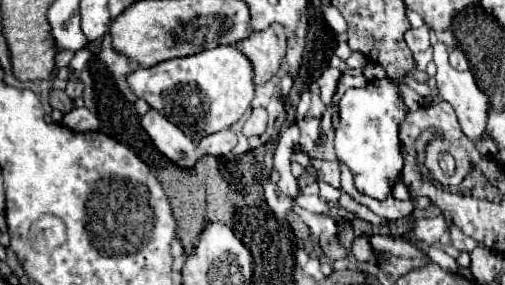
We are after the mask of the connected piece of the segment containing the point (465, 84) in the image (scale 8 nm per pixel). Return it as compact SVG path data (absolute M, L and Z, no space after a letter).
M437 42L437 44L433 46L433 60L435 60L435 64L437 64L437 74L435 74L435 78L437 78L439 98L445 100L445 102L449 102L449 104L453 106L453 110L455 110L455 114L457 114L457 118L459 118L459 124L461 124L463 134L465 134L467 138L471 138L473 142L475 142L479 136L487 138L487 136L485 136L485 112L489 110L489 100L487 100L487 96L479 90L479 86L475 84L473 74L463 74L463 72L459 72L459 70L451 68L451 64L449 64L449 50L447 50L447 46L445 46L443 42Z

